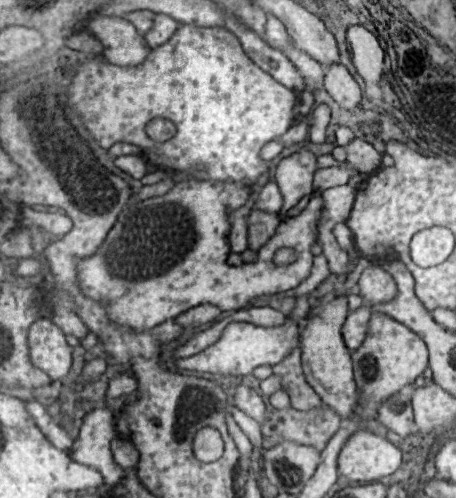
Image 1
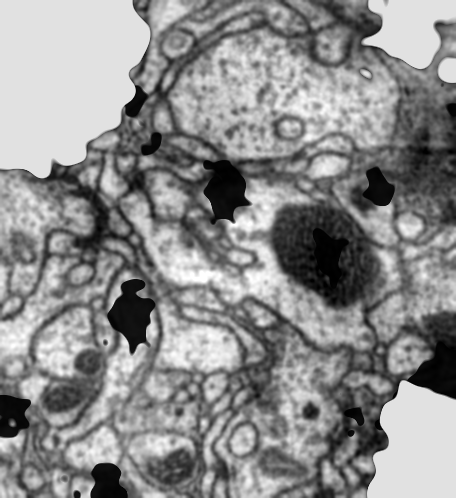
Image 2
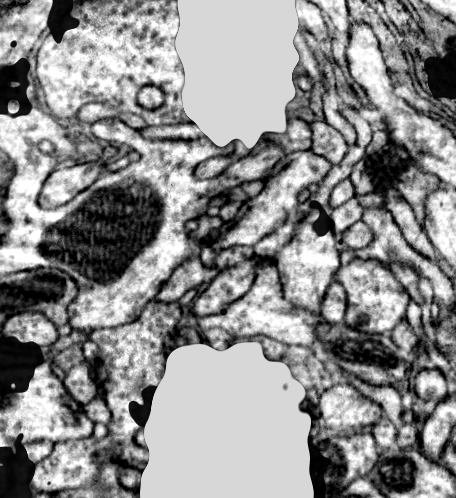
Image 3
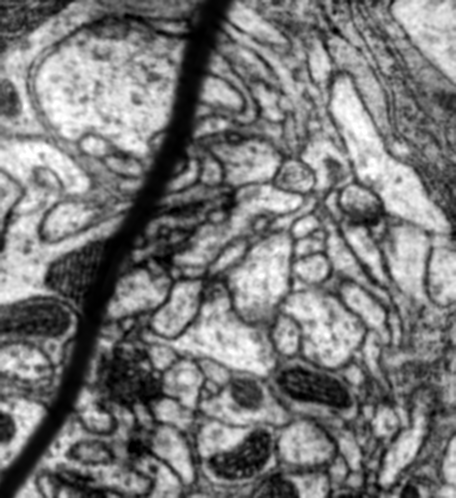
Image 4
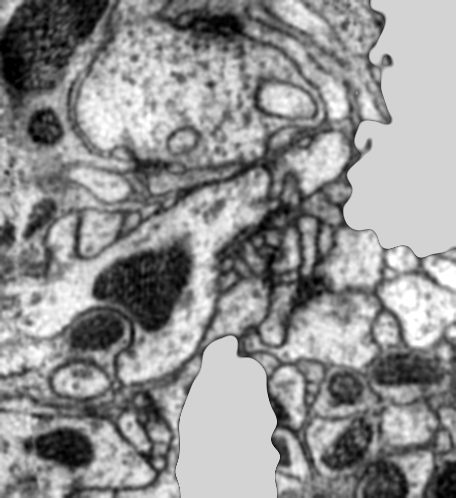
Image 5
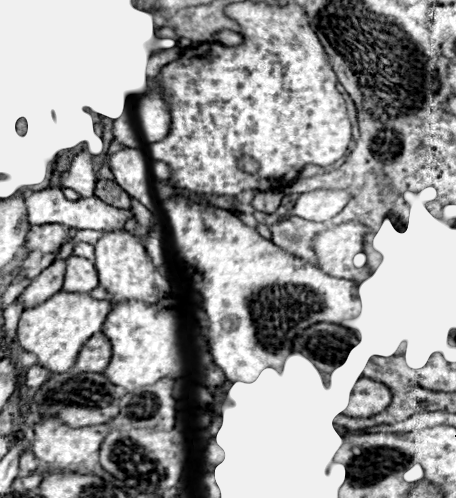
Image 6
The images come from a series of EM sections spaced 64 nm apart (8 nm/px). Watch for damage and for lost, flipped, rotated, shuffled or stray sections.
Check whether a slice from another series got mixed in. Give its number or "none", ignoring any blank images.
none

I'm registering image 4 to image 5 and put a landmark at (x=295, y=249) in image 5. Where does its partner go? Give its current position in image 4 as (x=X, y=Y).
(x=202, y=241)

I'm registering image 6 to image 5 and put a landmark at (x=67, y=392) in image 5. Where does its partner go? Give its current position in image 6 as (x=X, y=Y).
(x=374, y=408)

